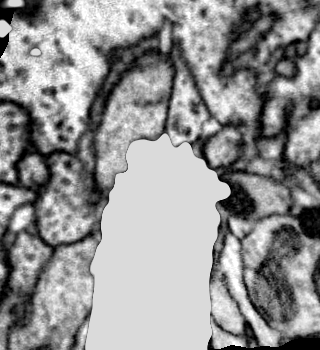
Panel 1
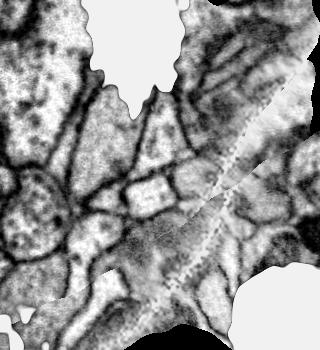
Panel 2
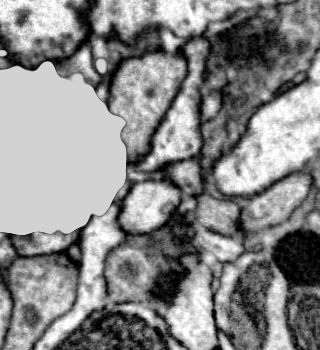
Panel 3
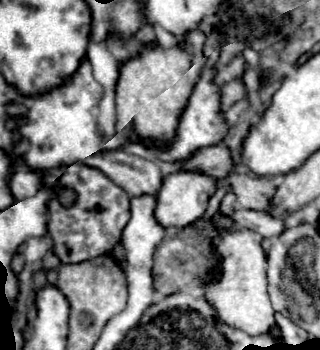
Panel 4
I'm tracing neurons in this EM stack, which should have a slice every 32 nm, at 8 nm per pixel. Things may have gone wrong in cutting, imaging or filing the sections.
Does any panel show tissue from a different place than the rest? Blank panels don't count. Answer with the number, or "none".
none

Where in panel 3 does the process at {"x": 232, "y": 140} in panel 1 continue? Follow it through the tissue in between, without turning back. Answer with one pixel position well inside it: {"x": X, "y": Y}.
{"x": 187, "y": 175}

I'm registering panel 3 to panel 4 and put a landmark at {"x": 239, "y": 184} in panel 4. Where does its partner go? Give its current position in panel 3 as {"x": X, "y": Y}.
{"x": 201, "y": 203}

